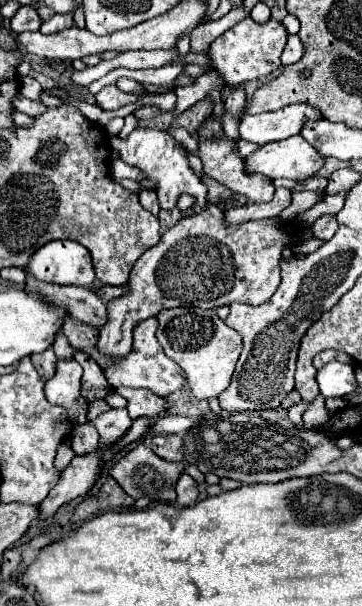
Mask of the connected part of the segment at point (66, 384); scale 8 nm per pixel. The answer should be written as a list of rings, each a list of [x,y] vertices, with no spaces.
[[[59,359],[53,379],[45,385],[47,401],[67,407],[73,423],[85,423],[87,415],[87,401],[79,395],[81,373],[83,369],[75,359]]]

